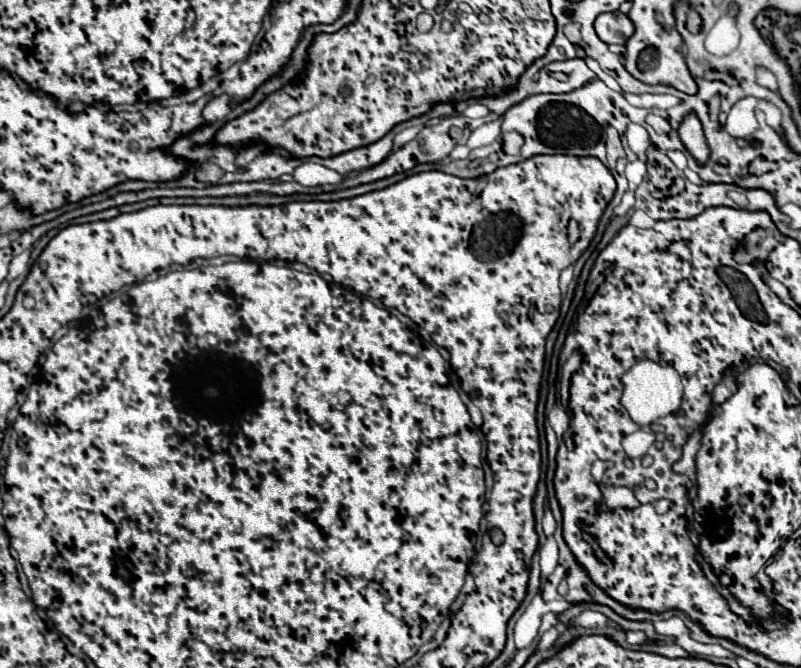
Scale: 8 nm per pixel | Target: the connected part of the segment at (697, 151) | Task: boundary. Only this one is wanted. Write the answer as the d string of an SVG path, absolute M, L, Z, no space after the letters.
M694 114L686 116L684 122L682 122L682 126L678 128L678 132L680 132L680 138L682 138L686 150L688 150L698 162L704 164L704 162L708 160L710 150L708 150L708 146L706 146L706 142L704 142L704 134L702 134L700 120L698 120Z

